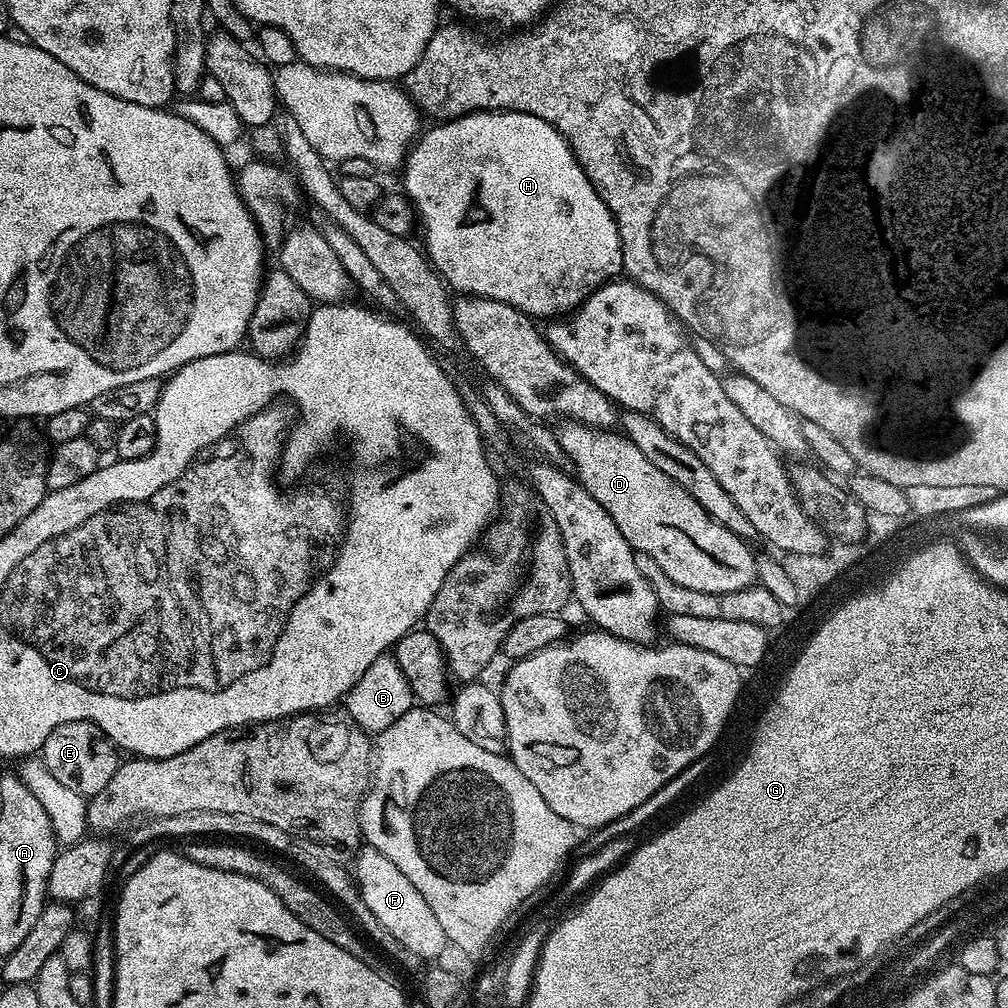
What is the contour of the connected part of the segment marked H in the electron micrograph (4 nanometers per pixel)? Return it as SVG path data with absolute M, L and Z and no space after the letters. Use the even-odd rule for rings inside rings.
M501 110L468 112L456 120L436 122L431 126L433 128L429 132L421 131L412 147L408 149L408 156L402 165L402 173L404 172L402 192L412 204L419 227L424 227L423 251L431 261L432 267L442 277L444 284L453 293L460 292L456 294L461 297L481 296L487 300L497 300L514 306L529 318L537 318L536 316L560 318L579 309L580 303L601 284L621 275L624 267L624 247L620 241L620 228L616 225L612 211L606 206L606 202L602 202L602 198L596 193L595 186L576 160L568 139L553 124L534 114Z

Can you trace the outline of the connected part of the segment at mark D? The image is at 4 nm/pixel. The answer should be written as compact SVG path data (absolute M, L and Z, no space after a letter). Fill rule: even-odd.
M564 422L561 425L558 439L567 462L569 460L576 467L575 479L583 484L594 502L598 502L606 514L614 518L614 526L622 530L622 538L626 538L633 552L654 558L654 562L662 566L662 574L666 574L666 578L690 590L726 594L757 583L757 557L748 549L751 548L749 541L738 538L738 534L730 534L726 526L714 522L714 518L710 518L710 514L706 514L706 510L702 510L702 506L698 506L698 502L694 502L694 498L690 498L690 494L686 494L686 490L674 482L674 478L666 478L666 474L662 474L654 462L649 462L646 454L642 454L642 450L638 450L638 446L634 446L627 436L616 430L589 428L587 424L579 422Z

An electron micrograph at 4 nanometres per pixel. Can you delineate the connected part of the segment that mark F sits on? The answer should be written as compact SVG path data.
M364 846L356 853L355 864L354 879L362 894L362 902L370 906L370 914L374 914L374 918L378 918L378 922L382 922L382 926L386 926L386 930L390 930L390 934L394 934L394 938L398 938L398 942L402 942L402 946L406 946L406 950L410 950L417 961L432 960L450 948L446 930L442 930L426 898L418 894L410 878L406 878L406 874L402 874L402 870L398 870L398 866L386 858L386 854Z

